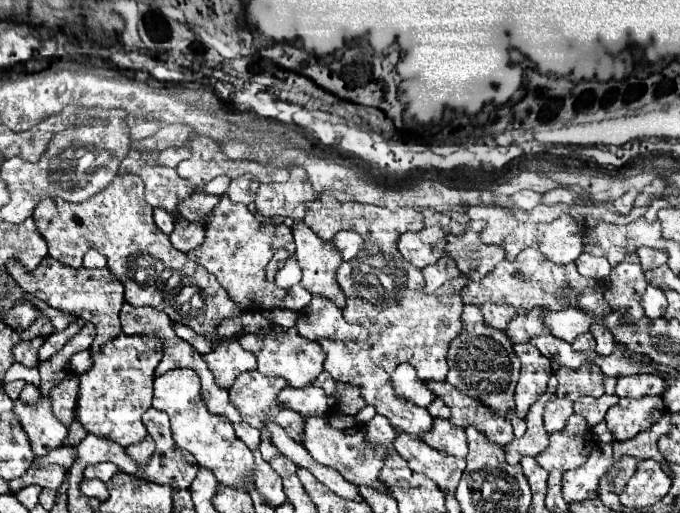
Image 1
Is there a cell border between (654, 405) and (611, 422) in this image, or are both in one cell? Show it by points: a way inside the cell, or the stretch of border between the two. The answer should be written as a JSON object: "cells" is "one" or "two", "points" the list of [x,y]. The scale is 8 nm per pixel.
{"cells":"one","points":[[629,417]]}

